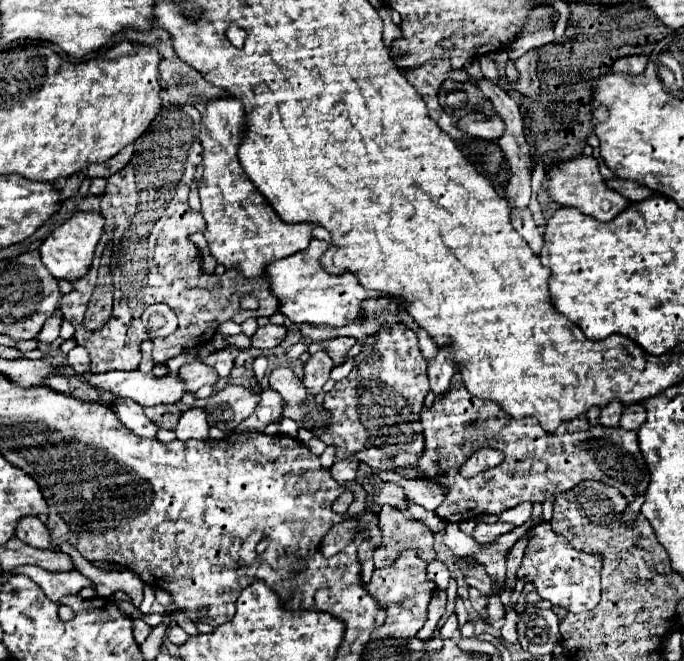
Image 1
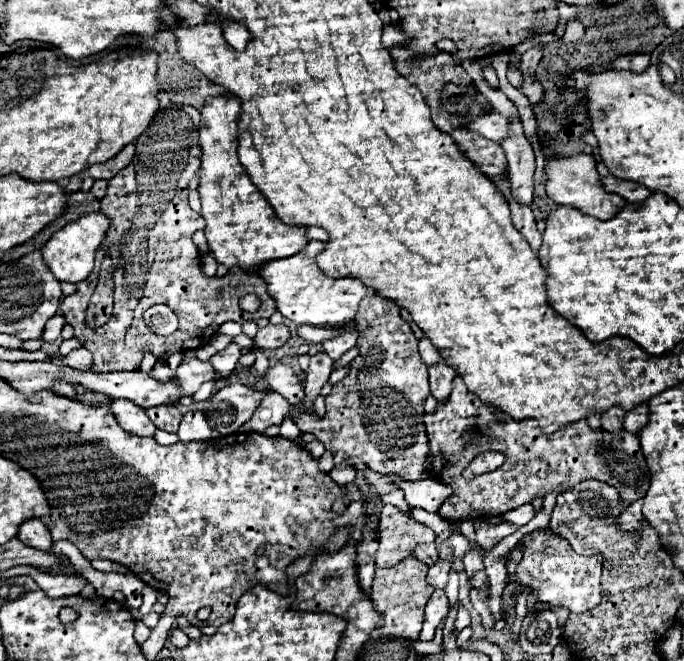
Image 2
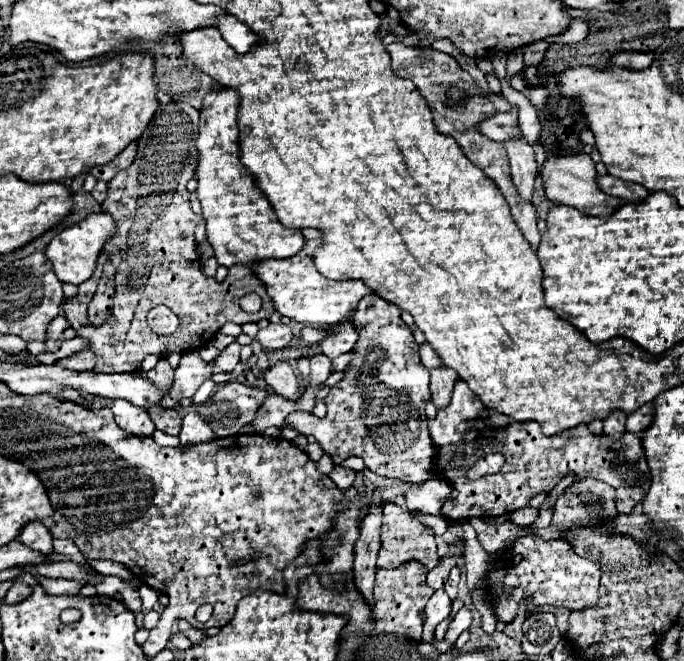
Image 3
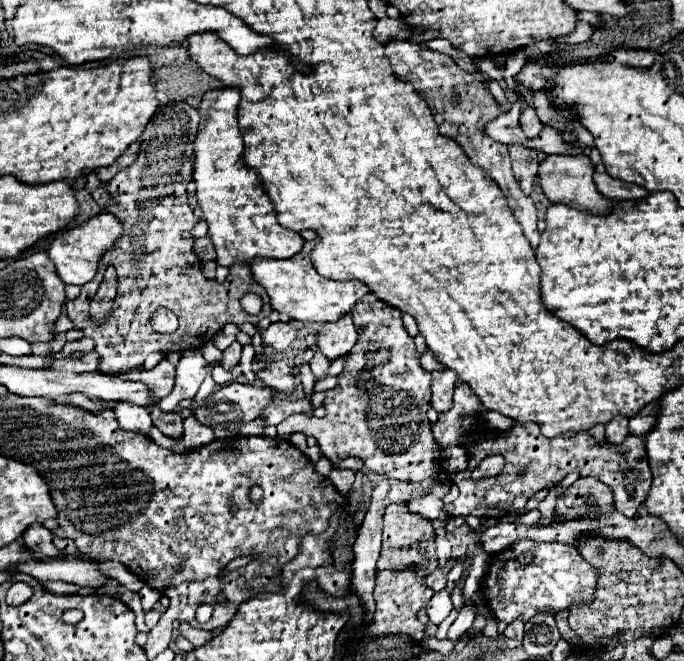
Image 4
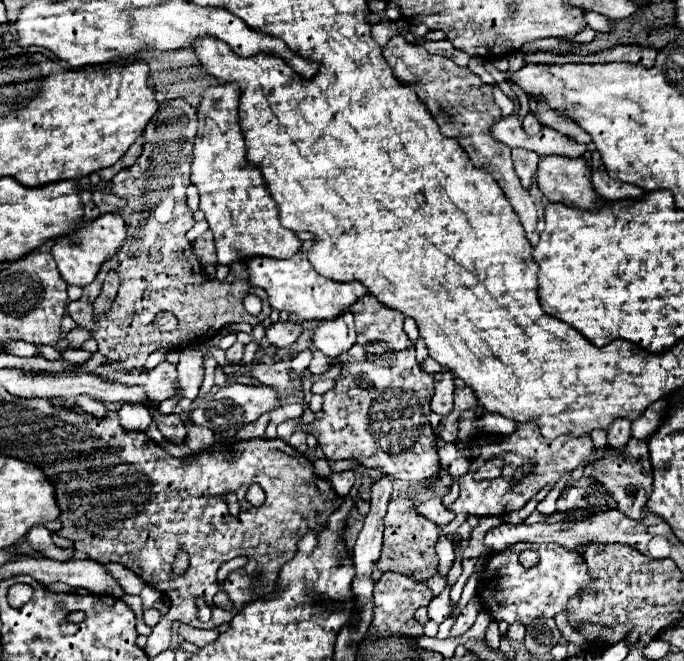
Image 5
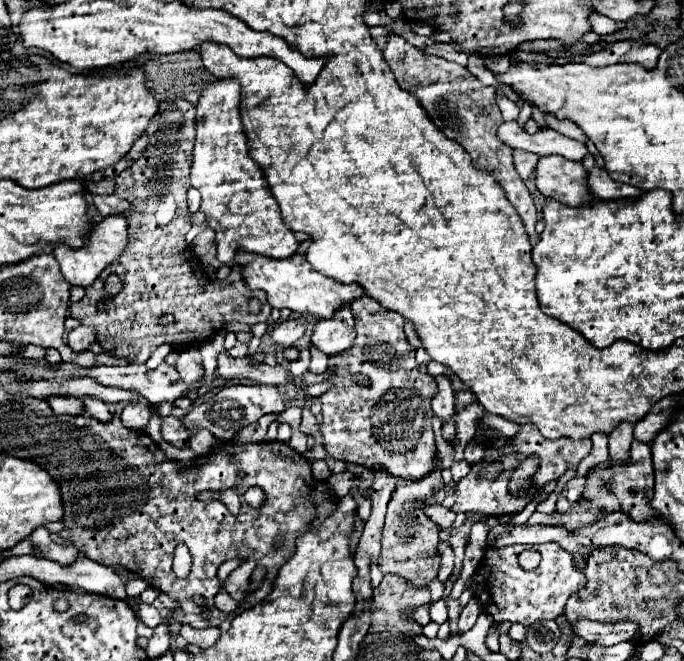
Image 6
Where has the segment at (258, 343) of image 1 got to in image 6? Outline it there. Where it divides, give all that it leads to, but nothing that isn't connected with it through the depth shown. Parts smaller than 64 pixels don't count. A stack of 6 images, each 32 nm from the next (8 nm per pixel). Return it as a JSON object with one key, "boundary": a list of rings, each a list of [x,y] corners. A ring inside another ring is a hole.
{"boundary":[[[288,320],[288,322],[280,322],[276,324],[272,330],[268,330],[272,340],[276,344],[282,346],[292,346],[296,340],[300,340],[306,332],[306,320]]]}

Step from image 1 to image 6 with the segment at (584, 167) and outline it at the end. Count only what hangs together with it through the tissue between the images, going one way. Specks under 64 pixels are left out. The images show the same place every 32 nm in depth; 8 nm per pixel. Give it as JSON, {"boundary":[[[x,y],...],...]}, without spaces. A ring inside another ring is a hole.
{"boundary":[[[542,156],[534,172],[536,188],[552,200],[566,206],[582,206],[590,192],[586,186],[586,170],[580,162],[562,156]]]}

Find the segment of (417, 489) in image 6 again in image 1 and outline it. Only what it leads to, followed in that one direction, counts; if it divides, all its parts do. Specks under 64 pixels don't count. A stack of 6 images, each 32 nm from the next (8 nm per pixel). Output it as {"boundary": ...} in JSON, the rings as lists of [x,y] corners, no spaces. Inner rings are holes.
{"boundary":[[[382,506],[378,514],[378,526],[382,530],[382,542],[374,552],[374,566],[388,568],[396,562],[400,552],[412,548],[424,562],[436,560],[434,552],[434,532],[422,522],[404,518],[392,506]]]}

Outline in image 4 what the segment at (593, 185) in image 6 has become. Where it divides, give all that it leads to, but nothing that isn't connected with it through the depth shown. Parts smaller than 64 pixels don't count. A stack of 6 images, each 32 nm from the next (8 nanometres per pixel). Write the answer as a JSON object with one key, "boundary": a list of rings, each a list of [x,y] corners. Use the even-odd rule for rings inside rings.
{"boundary":[[[594,172],[594,184],[602,196],[612,200],[642,200],[648,194],[644,192],[644,188],[636,184],[624,184],[620,180],[610,178],[608,174],[598,174],[598,172]]]}

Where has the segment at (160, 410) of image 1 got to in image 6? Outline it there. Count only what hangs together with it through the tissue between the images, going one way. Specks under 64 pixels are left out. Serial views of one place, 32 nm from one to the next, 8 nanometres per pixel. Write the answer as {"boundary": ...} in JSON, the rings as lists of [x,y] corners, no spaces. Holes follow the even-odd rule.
{"boundary":[[[168,416],[168,418],[162,418],[162,438],[176,446],[176,448],[186,448],[188,446],[188,430],[184,428],[182,420],[174,418],[174,416]]]}

